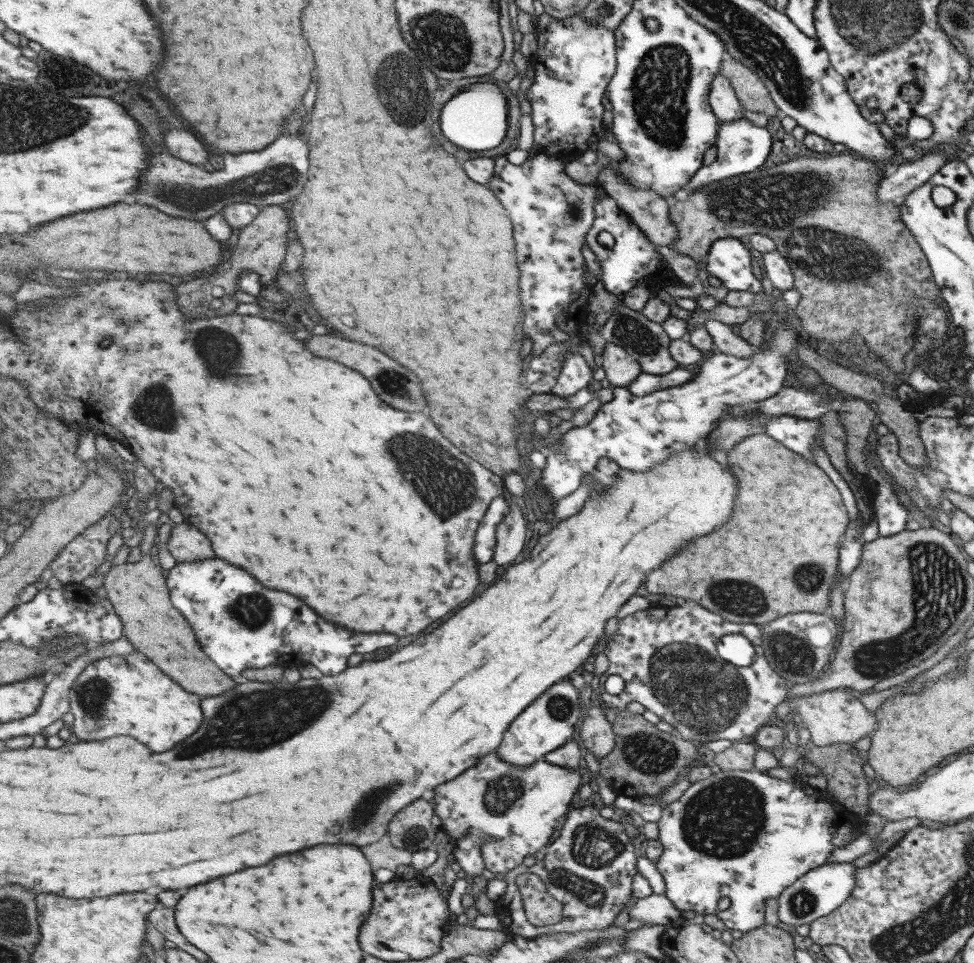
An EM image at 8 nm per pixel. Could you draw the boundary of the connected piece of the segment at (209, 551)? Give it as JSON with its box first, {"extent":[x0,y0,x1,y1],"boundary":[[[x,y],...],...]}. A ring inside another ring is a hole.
{"extent":[166,524,215,562],"boundary":[[[177,524],[171,532],[166,548],[176,562],[197,562],[215,558],[211,540],[191,524]]]}

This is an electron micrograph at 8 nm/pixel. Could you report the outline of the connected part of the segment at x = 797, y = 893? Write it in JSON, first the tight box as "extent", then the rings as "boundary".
{"extent":[776,863,857,929],"boundary":[[[826,863],[797,878],[797,881],[785,888],[776,899],[777,918],[782,927],[794,929],[803,924],[809,925],[812,920],[839,908],[849,898],[853,884],[856,884],[855,870],[857,868],[850,863]]]}

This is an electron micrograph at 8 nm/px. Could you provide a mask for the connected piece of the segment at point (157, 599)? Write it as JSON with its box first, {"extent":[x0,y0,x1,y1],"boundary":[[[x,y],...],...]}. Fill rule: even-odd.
{"extent":[102,551,239,696],"boundary":[[[152,551],[143,555],[136,563],[122,563],[115,565],[106,574],[102,591],[114,604],[117,614],[124,624],[124,636],[129,639],[137,651],[146,654],[154,663],[161,666],[171,678],[177,678],[181,686],[189,692],[199,692],[201,696],[217,696],[231,690],[239,684],[239,680],[227,676],[227,673],[200,647],[199,638],[188,618],[173,604],[168,587],[167,572],[159,566]]]}

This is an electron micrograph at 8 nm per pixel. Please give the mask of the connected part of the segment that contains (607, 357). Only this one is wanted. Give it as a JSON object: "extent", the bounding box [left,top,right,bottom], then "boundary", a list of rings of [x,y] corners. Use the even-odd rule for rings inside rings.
{"extent":[601,343,644,388],"boundary":[[[606,343],[601,358],[601,367],[613,388],[628,387],[644,373],[638,359],[617,343]]]}

